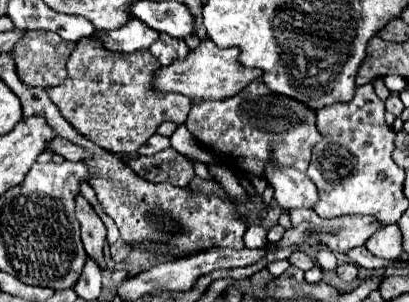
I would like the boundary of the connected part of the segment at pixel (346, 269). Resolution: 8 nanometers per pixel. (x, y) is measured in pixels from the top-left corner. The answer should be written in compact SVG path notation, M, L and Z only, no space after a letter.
M341 264L337 268L337 276L343 280L343 282L353 282L357 278L357 266L355 264Z

